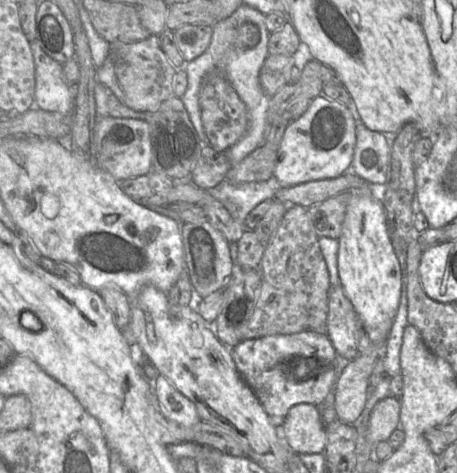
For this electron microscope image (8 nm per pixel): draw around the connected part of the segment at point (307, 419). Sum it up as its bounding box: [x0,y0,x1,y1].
[280,403,327,454]

